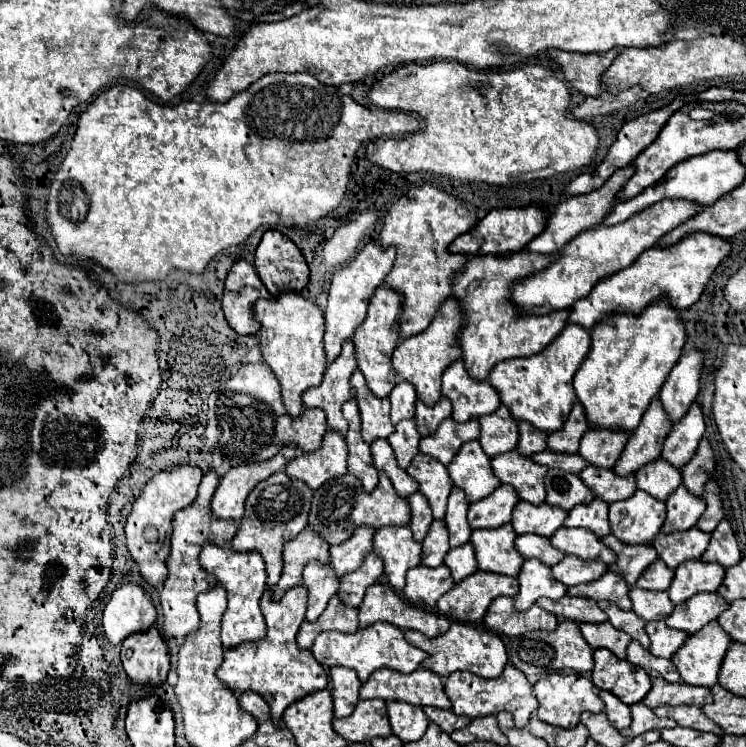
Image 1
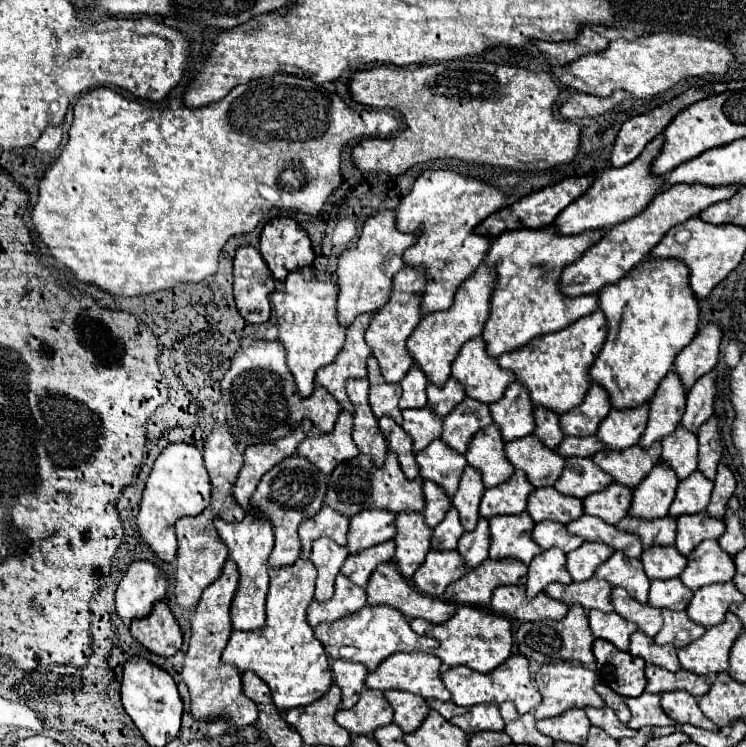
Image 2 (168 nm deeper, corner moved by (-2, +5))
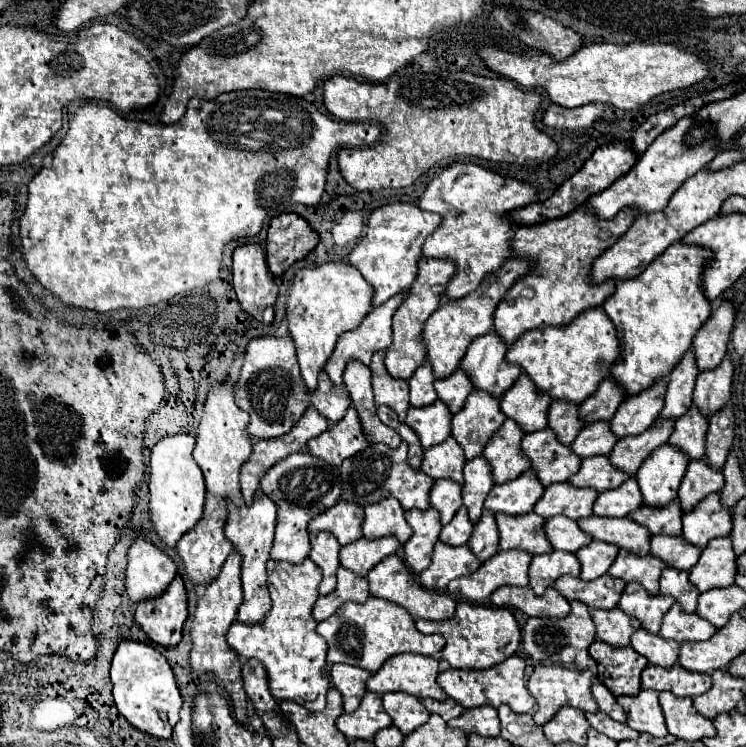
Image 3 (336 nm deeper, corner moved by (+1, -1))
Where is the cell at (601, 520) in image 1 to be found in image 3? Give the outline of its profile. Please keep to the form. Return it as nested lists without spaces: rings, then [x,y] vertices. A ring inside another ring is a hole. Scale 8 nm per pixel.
[[[634,477],[624,481],[620,487],[602,491],[594,503],[594,515],[600,517],[626,517],[642,505],[640,487]]]

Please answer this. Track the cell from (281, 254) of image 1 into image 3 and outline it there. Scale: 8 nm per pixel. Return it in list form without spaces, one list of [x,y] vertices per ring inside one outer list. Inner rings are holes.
[[[282,213],[268,229],[266,259],[274,275],[282,275],[292,263],[304,259],[318,243],[318,233],[296,213]]]

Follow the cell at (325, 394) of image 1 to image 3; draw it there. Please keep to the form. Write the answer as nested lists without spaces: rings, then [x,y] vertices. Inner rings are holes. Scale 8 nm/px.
[[[402,291],[400,295],[394,295],[392,299],[388,299],[386,303],[382,303],[380,307],[374,307],[374,309],[364,317],[364,321],[362,321],[356,329],[346,331],[346,333],[338,339],[336,349],[334,349],[332,357],[326,361],[326,367],[324,367],[324,371],[330,375],[330,379],[332,379],[334,385],[342,385],[342,373],[344,373],[344,367],[346,367],[346,363],[348,363],[350,359],[358,359],[358,361],[362,361],[364,365],[370,365],[370,359],[372,359],[372,355],[374,355],[376,351],[386,349],[386,347],[392,345],[392,315],[396,313],[396,309],[398,309],[400,303],[404,301],[404,297],[406,297],[406,291]]]

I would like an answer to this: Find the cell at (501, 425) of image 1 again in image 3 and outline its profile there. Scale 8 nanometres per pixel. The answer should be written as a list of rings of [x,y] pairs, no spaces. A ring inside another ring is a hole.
[[[520,375],[516,383],[504,393],[500,407],[506,417],[514,419],[524,433],[540,431],[542,427],[548,425],[548,407],[552,399],[544,395],[528,375]]]

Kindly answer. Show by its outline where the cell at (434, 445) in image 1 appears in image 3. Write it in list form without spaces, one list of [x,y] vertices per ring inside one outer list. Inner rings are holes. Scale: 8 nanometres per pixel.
[[[472,391],[462,411],[458,411],[452,417],[452,437],[462,445],[466,459],[474,459],[482,455],[484,447],[488,445],[492,435],[502,427],[504,421],[506,421],[506,415],[500,411],[500,399],[492,399],[492,395],[488,395],[486,391]]]

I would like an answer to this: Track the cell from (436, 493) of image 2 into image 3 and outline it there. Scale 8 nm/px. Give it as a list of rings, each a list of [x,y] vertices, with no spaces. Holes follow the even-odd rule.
[[[438,479],[430,493],[430,505],[440,511],[440,519],[446,525],[462,505],[462,487],[450,479]]]

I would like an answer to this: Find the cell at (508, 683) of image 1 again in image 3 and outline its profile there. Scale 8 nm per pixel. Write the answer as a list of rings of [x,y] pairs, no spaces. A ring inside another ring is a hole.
[[[512,655],[500,663],[496,663],[496,667],[490,669],[448,669],[444,673],[438,675],[438,685],[448,693],[448,697],[456,699],[462,707],[470,709],[470,707],[480,707],[480,705],[490,705],[490,707],[500,707],[500,705],[510,705],[514,713],[532,713],[536,701],[534,697],[528,693],[526,689],[526,681],[524,681],[524,659],[520,659],[518,655]]]

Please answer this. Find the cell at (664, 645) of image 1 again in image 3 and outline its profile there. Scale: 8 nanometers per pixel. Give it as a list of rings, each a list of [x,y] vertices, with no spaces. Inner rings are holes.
[[[678,603],[670,607],[670,611],[664,615],[660,637],[664,639],[676,639],[682,641],[706,641],[714,635],[712,623],[702,619],[696,613],[686,613]]]

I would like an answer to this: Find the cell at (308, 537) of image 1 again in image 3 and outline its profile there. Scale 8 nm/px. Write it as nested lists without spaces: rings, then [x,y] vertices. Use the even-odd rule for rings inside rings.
[[[340,501],[310,521],[310,533],[314,535],[320,531],[328,531],[340,541],[340,545],[348,545],[362,537],[360,533],[362,519],[364,519],[362,507],[356,507],[356,503]]]

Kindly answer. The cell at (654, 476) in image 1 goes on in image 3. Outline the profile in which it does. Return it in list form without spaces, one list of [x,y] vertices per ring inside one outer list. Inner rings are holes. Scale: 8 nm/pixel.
[[[692,405],[686,415],[676,419],[676,427],[668,443],[688,453],[690,459],[700,459],[704,457],[706,431],[708,431],[708,417],[702,415],[696,405]]]

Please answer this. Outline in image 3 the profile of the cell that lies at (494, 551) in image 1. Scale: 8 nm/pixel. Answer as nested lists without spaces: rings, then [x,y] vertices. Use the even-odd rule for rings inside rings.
[[[496,515],[496,521],[500,531],[500,549],[524,549],[530,555],[554,551],[544,535],[544,519],[540,515]]]

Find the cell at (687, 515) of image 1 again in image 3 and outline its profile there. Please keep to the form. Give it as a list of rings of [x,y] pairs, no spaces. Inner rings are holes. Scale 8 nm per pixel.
[[[696,459],[696,463],[688,463],[686,475],[678,491],[682,509],[692,511],[696,503],[700,503],[706,495],[720,491],[720,487],[724,487],[722,471],[712,471],[712,467],[704,463],[704,459]]]

